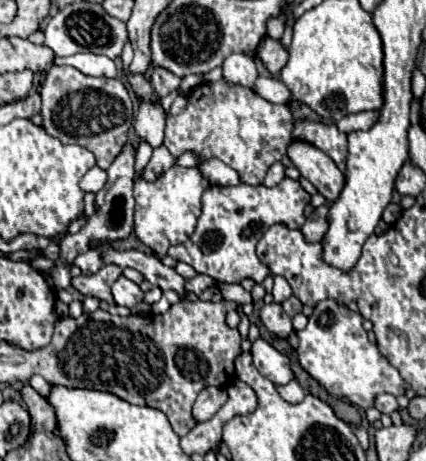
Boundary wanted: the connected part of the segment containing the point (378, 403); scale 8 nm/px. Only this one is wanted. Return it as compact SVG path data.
M378 394L374 398L374 406L382 412L382 414L392 414L394 410L398 410L398 402L392 394Z

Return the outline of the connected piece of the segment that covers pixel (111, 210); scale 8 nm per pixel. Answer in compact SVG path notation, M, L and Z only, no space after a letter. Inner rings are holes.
M126 144L122 148L122 152L116 156L116 160L108 168L106 186L96 194L96 212L94 212L94 216L88 218L88 224L78 234L70 234L70 236L62 238L62 242L60 242L60 248L62 248L60 260L52 268L52 274L46 272L46 276L50 276L50 284L54 284L54 290L62 290L62 288L70 286L72 278L70 278L70 274L66 270L66 264L72 264L78 254L82 254L84 250L90 248L90 244L118 242L118 240L124 240L132 232L132 216L134 216L132 184L134 184L134 176L136 176L134 162L136 162L136 148Z

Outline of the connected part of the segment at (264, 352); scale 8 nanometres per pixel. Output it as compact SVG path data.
M258 338L252 344L252 358L258 372L262 372L262 376L266 376L272 384L284 386L290 380L294 380L290 360L284 354L280 354L276 348L272 348L266 340Z

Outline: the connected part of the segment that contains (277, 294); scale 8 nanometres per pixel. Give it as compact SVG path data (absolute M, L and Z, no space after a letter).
M274 276L274 290L272 290L272 296L274 296L274 302L278 302L278 304L292 296L292 288L290 288L290 284L288 284L282 276Z

